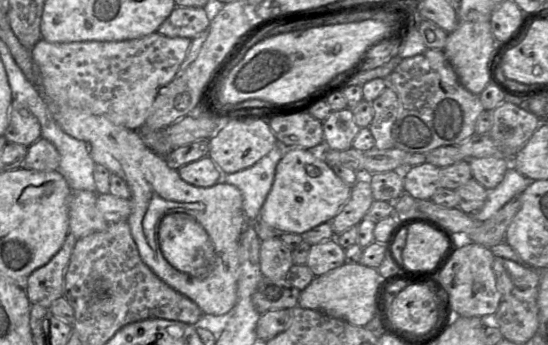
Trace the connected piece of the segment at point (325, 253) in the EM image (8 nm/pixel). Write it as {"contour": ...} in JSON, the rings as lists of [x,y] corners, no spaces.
{"contour":[[[336,238],[311,245],[306,265],[314,276],[321,276],[345,263],[345,249]]]}

